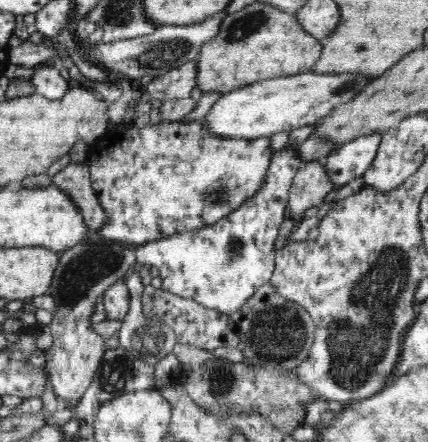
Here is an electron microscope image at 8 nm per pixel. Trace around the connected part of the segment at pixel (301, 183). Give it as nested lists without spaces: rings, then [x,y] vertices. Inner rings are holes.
[[[307,162],[301,167],[290,187],[287,212],[296,217],[320,206],[323,198],[336,186],[329,180],[324,163]]]

